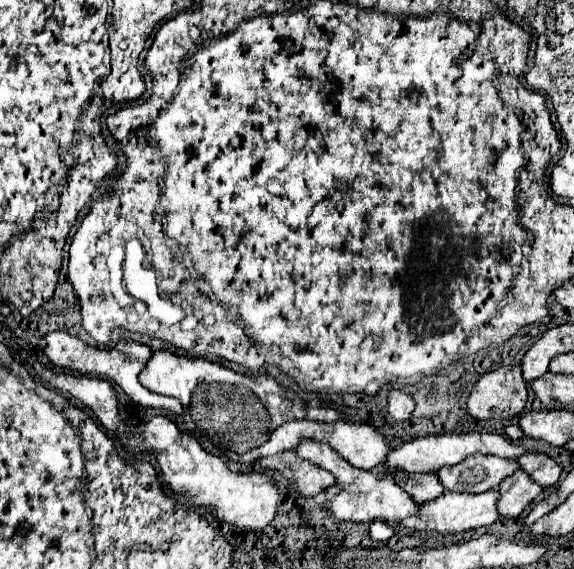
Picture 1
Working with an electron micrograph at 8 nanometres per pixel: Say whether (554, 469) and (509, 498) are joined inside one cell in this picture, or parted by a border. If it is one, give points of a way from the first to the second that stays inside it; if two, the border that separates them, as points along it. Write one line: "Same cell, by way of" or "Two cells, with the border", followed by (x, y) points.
Two cells, with the border (519, 468), (523, 468), (523, 471), (526, 471), (527, 475), (530, 475), (531, 479), (535, 480), (535, 483), (543, 486), (543, 489)

